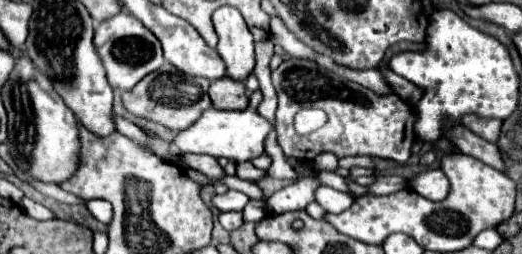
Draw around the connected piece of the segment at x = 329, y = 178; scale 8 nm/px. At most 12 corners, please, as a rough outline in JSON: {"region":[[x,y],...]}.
{"region":[[315,171],[320,186],[356,196],[349,190],[342,176],[336,173]]}

